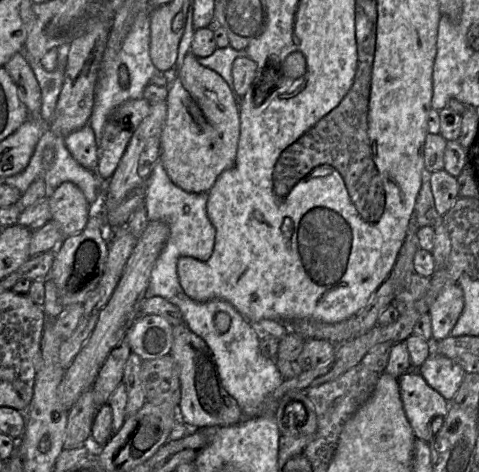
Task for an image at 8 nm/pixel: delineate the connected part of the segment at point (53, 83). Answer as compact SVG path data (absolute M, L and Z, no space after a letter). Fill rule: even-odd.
M25 46L21 53L29 63L39 83L42 98L40 114L46 126L49 127L63 87L65 71L57 69L51 72L46 71L41 62L34 59Z

